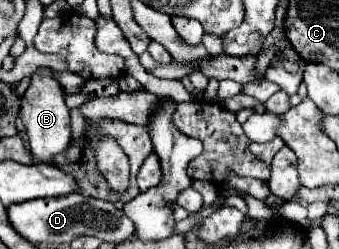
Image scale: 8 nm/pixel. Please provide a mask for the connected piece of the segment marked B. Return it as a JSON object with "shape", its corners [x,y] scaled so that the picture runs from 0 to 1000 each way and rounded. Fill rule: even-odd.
{"shape":[[[142,277],[100,293],[83,357],[65,382],[65,486],[83,542],[83,598],[100,639],[153,655],[153,639],[171,614],[189,614],[195,582],[206,582],[206,446],[189,422],[183,341],[153,317]]]}

